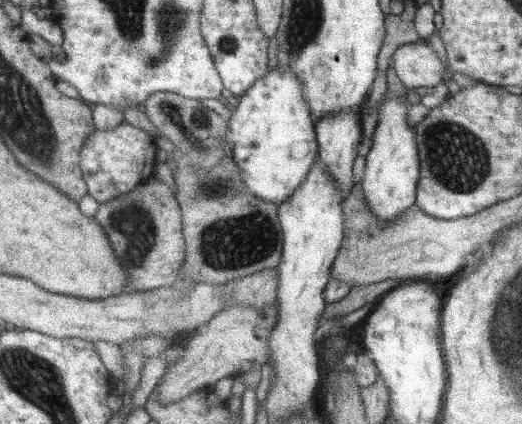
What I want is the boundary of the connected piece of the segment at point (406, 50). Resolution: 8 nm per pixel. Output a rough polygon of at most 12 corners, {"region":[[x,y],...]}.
{"region":[[427,42],[395,50],[406,88],[435,87],[445,67]]}

